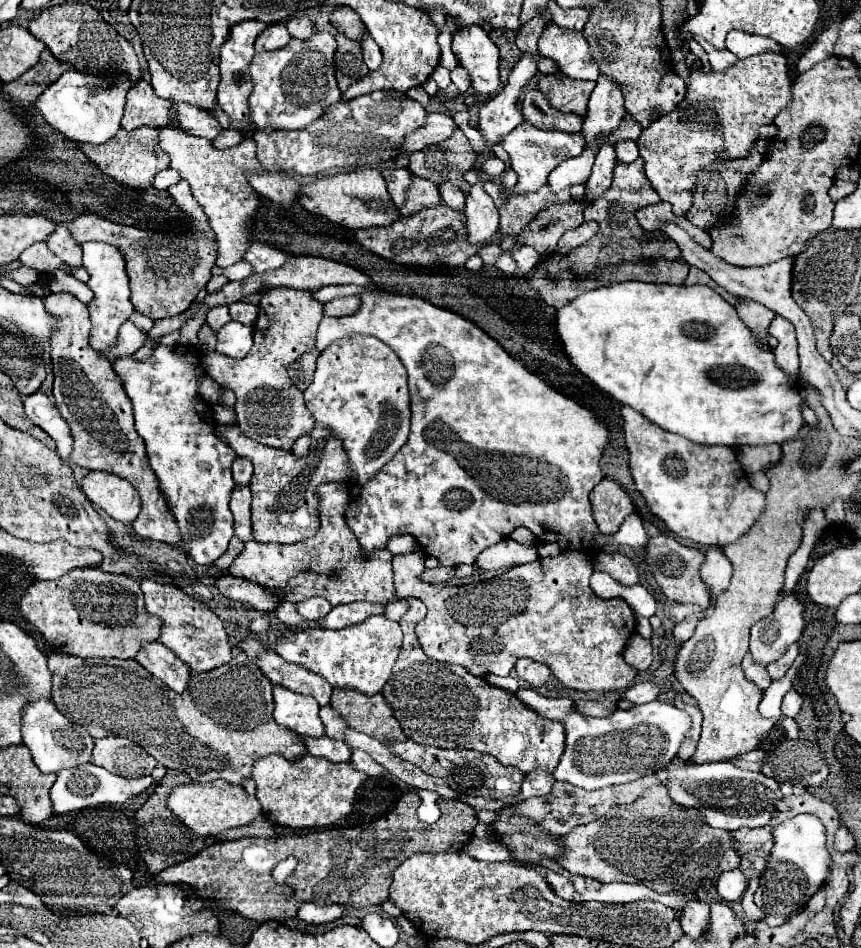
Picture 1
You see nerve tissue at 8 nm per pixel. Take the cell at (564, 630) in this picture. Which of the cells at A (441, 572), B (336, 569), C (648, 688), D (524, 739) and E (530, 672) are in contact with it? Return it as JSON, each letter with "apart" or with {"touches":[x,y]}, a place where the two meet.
{"A":{"touches":[427,582]},"B":{"touches":[392,578]},"C":{"touches":[628,687]},"D":{"touches":[424,650]},"E":{"touches":[533,659]}}

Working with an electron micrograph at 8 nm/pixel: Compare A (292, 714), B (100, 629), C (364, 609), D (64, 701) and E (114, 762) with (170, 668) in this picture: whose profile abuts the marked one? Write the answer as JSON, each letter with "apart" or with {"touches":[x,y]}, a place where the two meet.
{"A":"apart","B":{"touches":[142,644]},"C":"apart","D":{"touches":[162,680]},"E":"apart"}

